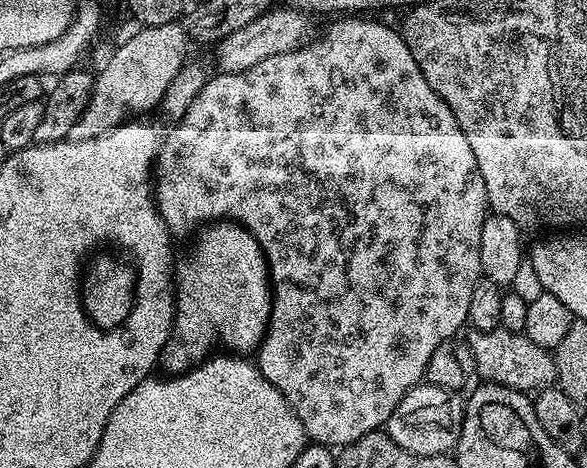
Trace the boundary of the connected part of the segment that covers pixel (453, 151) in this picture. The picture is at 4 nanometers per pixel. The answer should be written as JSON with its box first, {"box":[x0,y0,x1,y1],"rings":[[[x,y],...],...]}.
{"box":[152,17,490,449],"rings":[[[338,17],[331,23],[334,24],[319,39],[311,38],[294,51],[276,53],[276,57],[264,57],[258,65],[252,65],[250,69],[244,69],[240,73],[211,74],[203,88],[196,94],[195,100],[192,101],[187,112],[173,124],[175,127],[170,132],[165,132],[162,148],[158,151],[158,157],[154,160],[152,168],[152,194],[154,206],[158,208],[160,217],[171,232],[178,233],[178,231],[190,230],[193,232],[203,226],[202,219],[208,219],[207,221],[233,221],[235,224],[246,227],[254,234],[256,241],[262,247],[262,252],[266,255],[266,264],[270,266],[270,285],[272,288],[270,328],[266,330],[266,335],[262,339],[261,345],[258,346],[256,366],[260,369],[260,373],[264,373],[264,377],[268,377],[268,381],[272,381],[272,385],[276,385],[276,389],[280,389],[284,401],[288,401],[288,405],[296,413],[300,425],[304,425],[307,440],[331,449],[341,449],[350,443],[360,441],[360,437],[364,437],[368,433],[385,428],[388,417],[392,417],[392,413],[400,405],[404,396],[413,387],[417,387],[419,383],[423,382],[428,361],[432,357],[432,353],[436,353],[436,345],[455,338],[461,332],[458,330],[467,326],[466,318],[468,317],[468,305],[472,298],[472,289],[476,289],[478,280],[483,278],[482,266],[480,265],[480,237],[484,233],[484,221],[490,202],[484,189],[484,177],[480,177],[476,156],[472,153],[472,145],[468,145],[468,137],[464,137],[460,125],[456,125],[456,117],[452,117],[452,109],[448,109],[448,105],[444,105],[444,101],[436,93],[436,89],[432,89],[432,85],[428,85],[428,81],[424,81],[424,73],[420,73],[420,65],[416,65],[416,57],[412,57],[410,46],[406,44],[406,40],[402,38],[401,34],[395,28],[393,31],[386,24],[377,23],[374,17]]]}

